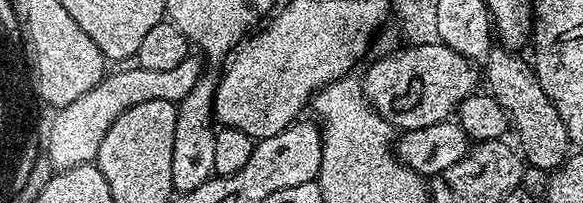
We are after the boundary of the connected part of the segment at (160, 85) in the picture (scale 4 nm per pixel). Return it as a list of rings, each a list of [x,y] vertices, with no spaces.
[[[188,54],[185,62],[173,66],[173,70],[145,70],[138,66],[123,66],[120,72],[104,75],[100,84],[93,86],[89,94],[81,94],[69,106],[58,109],[51,120],[51,129],[45,138],[45,156],[51,159],[52,169],[62,170],[76,168],[82,164],[90,164],[101,150],[101,142],[105,142],[105,134],[109,134],[109,126],[125,114],[133,106],[150,100],[169,100],[178,102],[197,86],[199,77],[204,75],[204,61],[198,55]]]

